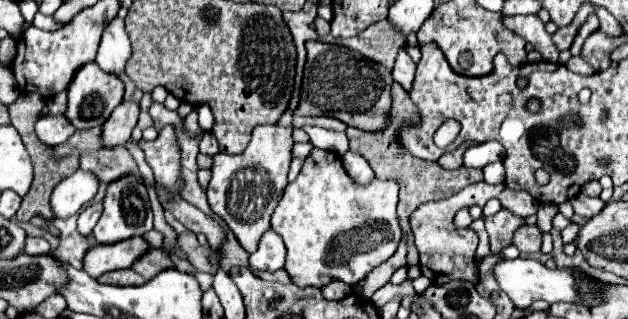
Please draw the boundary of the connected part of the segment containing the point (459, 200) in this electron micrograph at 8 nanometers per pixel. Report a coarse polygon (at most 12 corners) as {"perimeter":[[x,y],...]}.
{"perimeter":[[475,182],[411,214],[421,272],[431,282],[477,282],[478,235],[453,216],[499,198],[537,214],[526,191]]}

